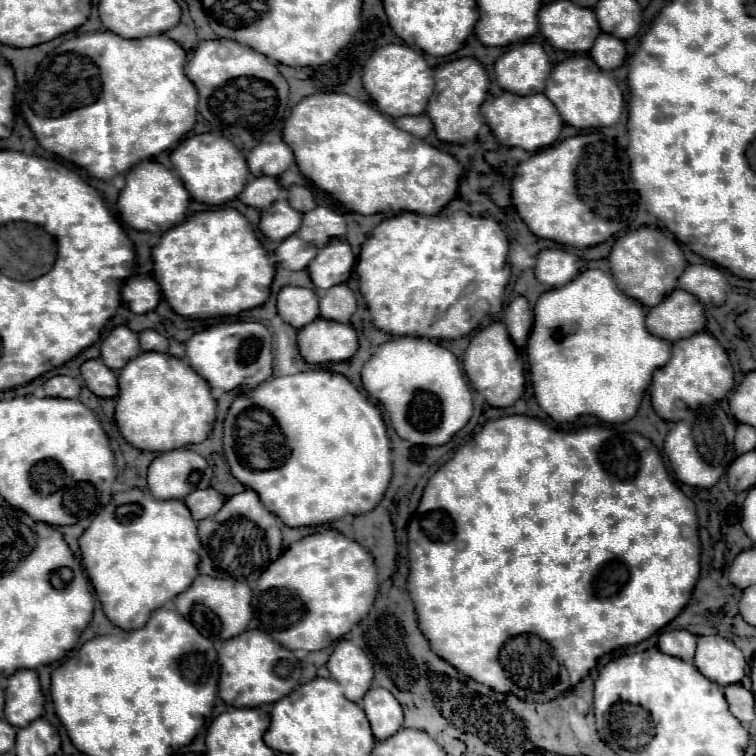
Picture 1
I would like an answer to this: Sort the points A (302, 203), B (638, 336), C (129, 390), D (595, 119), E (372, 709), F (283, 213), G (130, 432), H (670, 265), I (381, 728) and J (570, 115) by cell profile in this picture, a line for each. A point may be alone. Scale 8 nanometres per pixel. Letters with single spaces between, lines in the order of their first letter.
A
B
C G
D J
E I
F
H

